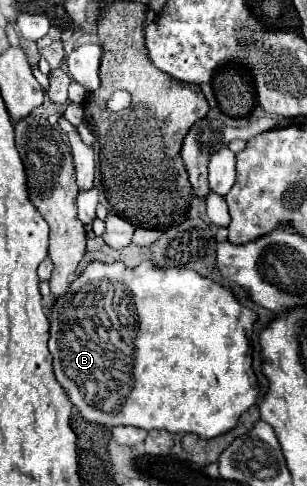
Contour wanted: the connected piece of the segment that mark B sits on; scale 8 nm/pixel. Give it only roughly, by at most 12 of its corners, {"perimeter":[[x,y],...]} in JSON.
{"perimeter":[[90,262],[50,310],[88,422],[214,438],[258,314],[188,268]]}

